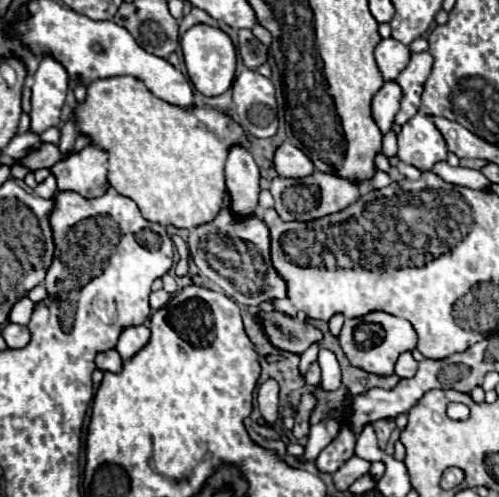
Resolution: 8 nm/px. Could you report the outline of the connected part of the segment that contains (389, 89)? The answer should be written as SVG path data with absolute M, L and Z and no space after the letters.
M386 81L382 89L374 95L372 115L382 133L386 133L392 127L394 115L400 109L400 99L402 99L402 87L398 87L396 81Z

